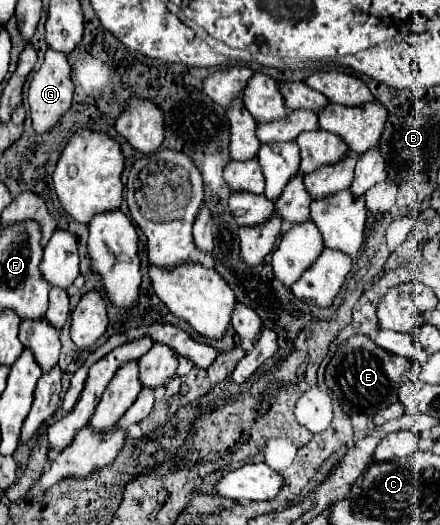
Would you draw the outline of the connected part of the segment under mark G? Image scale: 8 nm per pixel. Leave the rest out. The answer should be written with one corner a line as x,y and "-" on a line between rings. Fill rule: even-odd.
49,48
45,52
45,60
43,60
41,68
35,72
35,76
29,84
29,94
27,94
35,132
41,134
41,132
51,130
57,124
57,120
69,110
71,98
73,98
73,82
71,82
71,66
69,66
67,54

